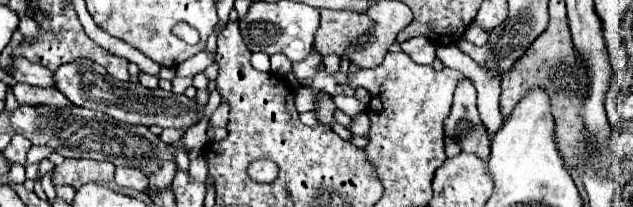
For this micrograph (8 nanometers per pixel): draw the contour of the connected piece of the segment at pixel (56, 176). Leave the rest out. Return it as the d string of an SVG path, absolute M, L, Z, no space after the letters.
M67 158L63 164L55 166L51 180L55 186L71 186L79 190L83 184L89 184L89 182L109 184L113 180L113 172L115 172L115 166L111 162Z

